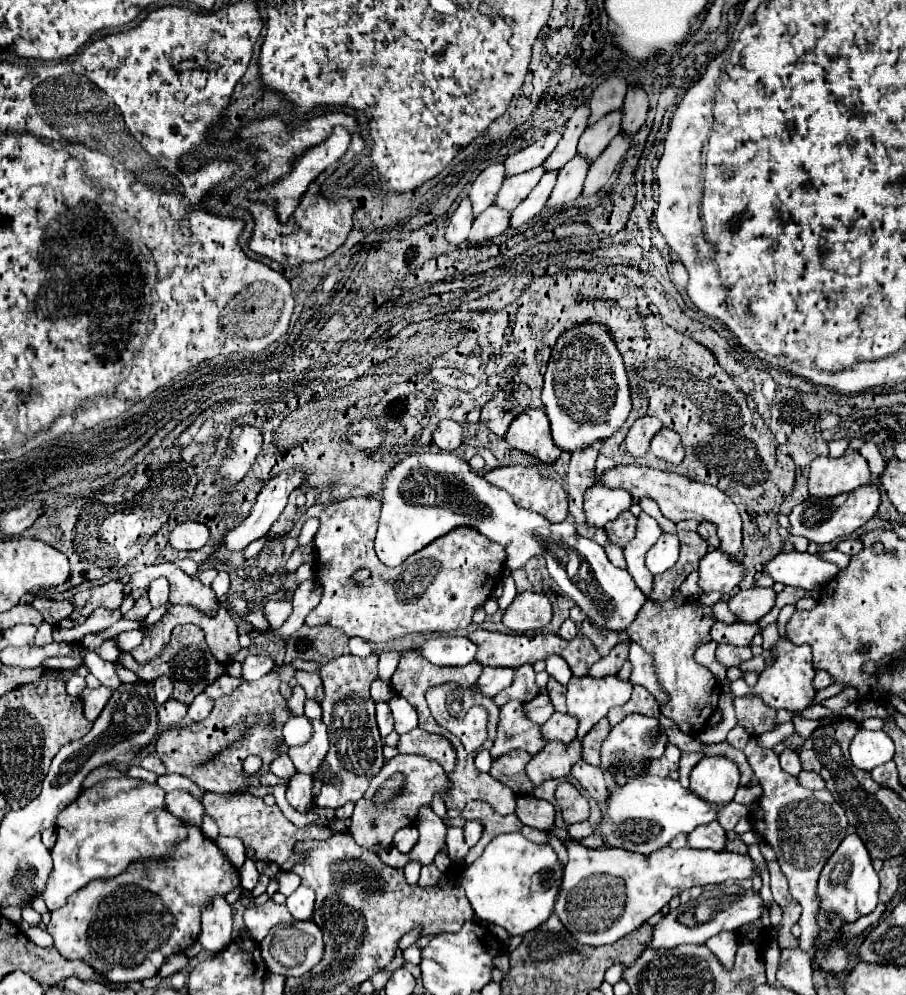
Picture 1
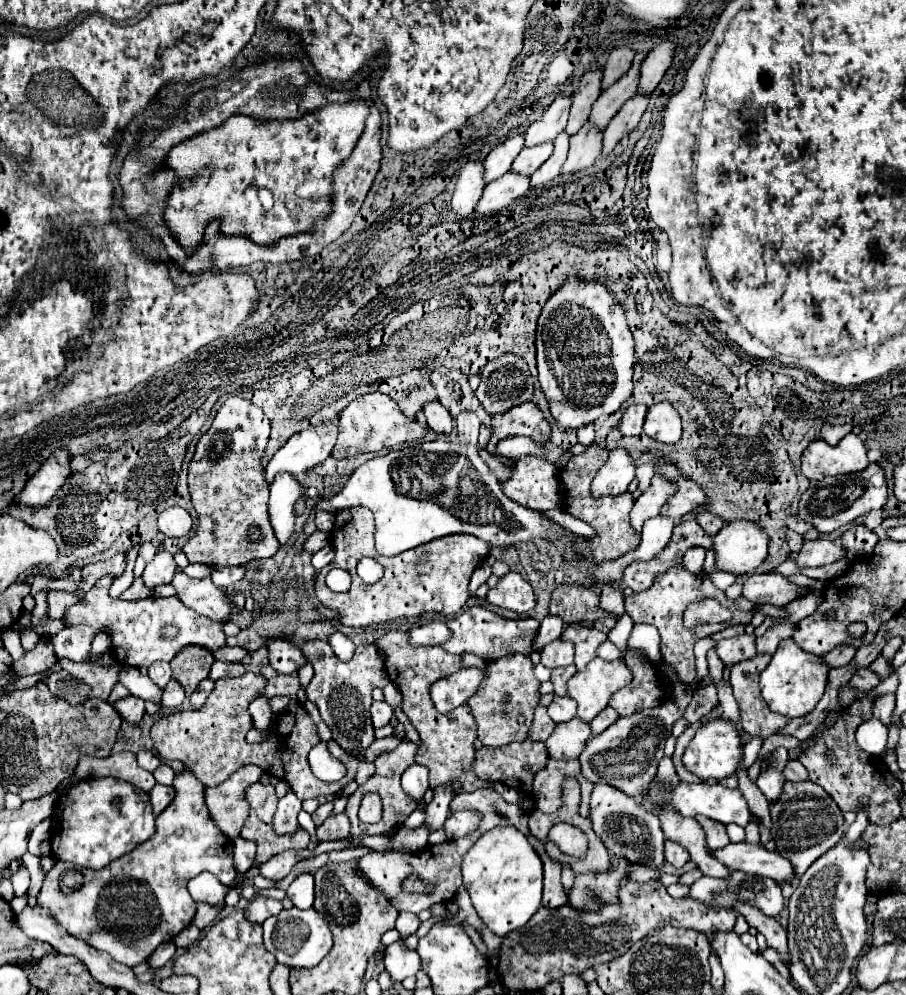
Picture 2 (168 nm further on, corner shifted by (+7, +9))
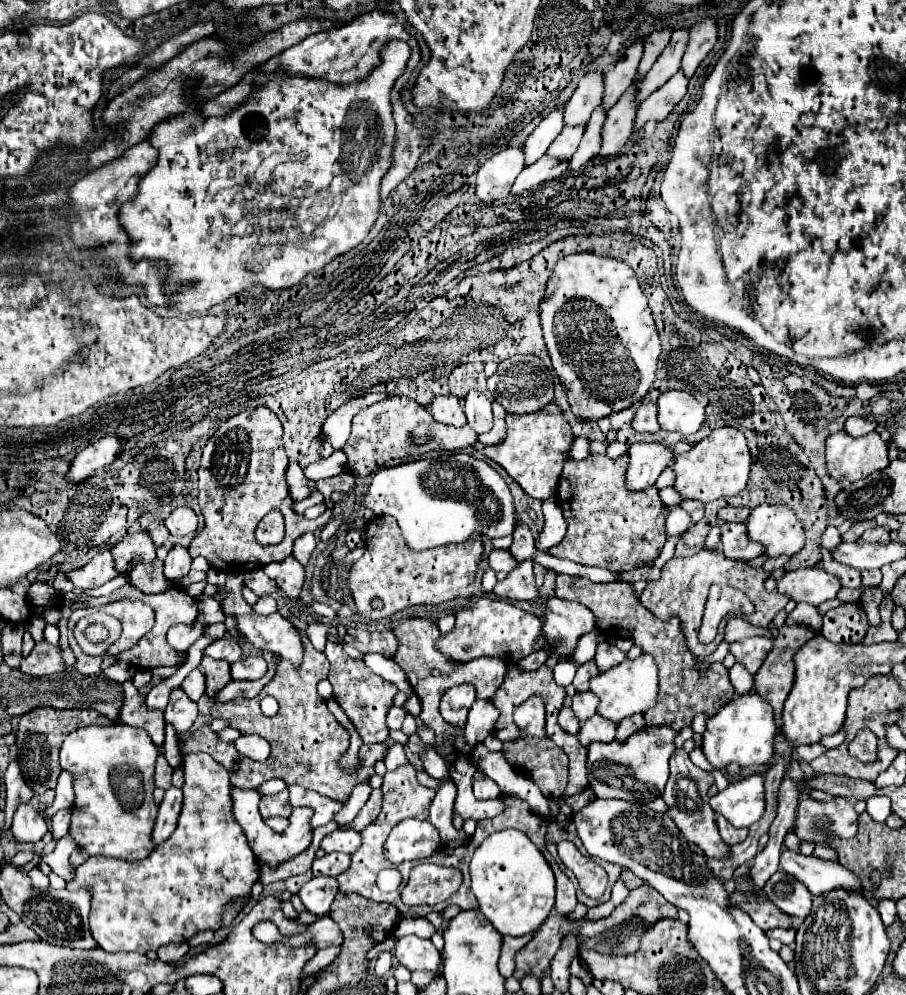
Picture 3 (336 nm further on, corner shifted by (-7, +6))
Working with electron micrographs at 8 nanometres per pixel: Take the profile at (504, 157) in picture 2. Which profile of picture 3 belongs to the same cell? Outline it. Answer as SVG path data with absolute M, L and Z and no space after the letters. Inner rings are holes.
M556 108L544 120L536 126L536 130L528 136L524 150L526 150L526 166L534 164L538 158L542 158L548 150L548 146L556 140L556 136L564 128L564 110Z

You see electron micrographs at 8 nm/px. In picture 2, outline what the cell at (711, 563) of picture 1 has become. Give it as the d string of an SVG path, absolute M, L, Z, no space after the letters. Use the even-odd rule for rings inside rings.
M732 521L724 523L720 533L714 537L716 569L744 575L754 571L768 555L768 537L754 523Z

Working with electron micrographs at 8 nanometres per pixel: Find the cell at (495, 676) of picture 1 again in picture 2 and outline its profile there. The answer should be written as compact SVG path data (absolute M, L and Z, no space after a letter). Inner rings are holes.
M466 667L460 669L444 679L440 679L436 685L432 685L432 701L440 713L448 713L456 709L458 705L466 703L482 685L486 679L486 667Z

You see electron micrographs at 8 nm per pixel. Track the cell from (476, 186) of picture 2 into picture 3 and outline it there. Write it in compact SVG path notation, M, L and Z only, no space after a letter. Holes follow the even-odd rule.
M506 148L484 162L476 174L476 196L480 202L506 198L516 176L526 168L522 148Z

